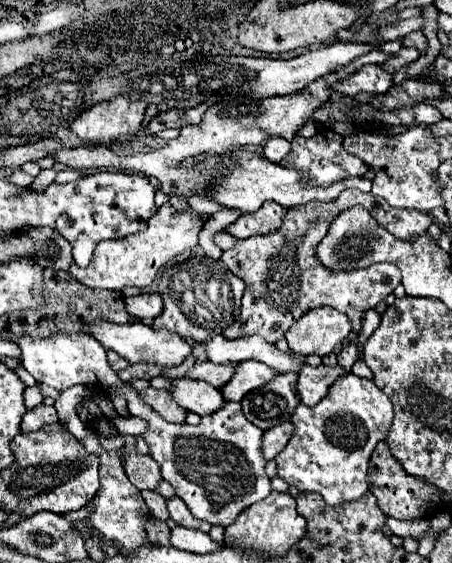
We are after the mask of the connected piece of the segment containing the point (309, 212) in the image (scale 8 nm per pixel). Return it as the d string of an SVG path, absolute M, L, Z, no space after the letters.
M344 190L332 202L310 202L298 208L288 208L282 218L282 226L266 236L250 236L246 240L238 240L236 248L226 250L222 254L222 262L230 268L230 272L244 280L246 290L242 296L240 318L228 326L222 334L226 338L238 338L248 334L258 334L270 344L276 344L286 330L308 310L316 306L332 306L346 314L352 322L352 330L362 330L362 314L370 308L376 308L388 294L400 286L400 270L392 264L372 264L362 270L350 272L334 272L324 268L316 258L316 246L326 236L332 220L352 206L364 206L382 224L398 238L420 236L432 224L432 218L426 212L410 210L410 208L392 208L386 200L376 198L372 194L364 194L360 190Z

